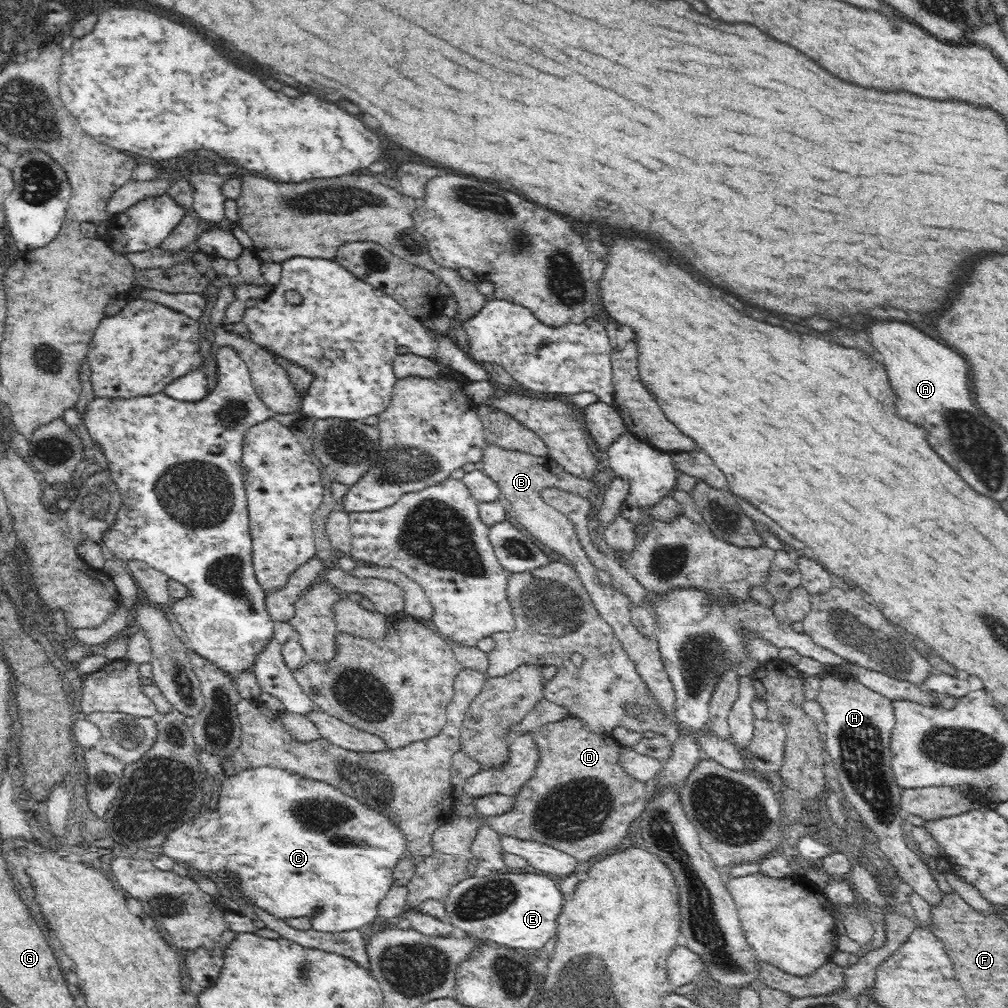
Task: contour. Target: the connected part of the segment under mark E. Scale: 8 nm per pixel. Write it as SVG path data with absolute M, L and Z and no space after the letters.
M492 871L489 876L464 878L456 886L452 886L448 898L443 900L446 911L448 911L447 920L450 924L461 928L475 939L504 945L512 949L523 951L524 953L535 952L546 946L548 940L556 938L558 916L560 910L565 906L567 898L558 882L550 879L545 873L526 873L524 871L509 871L499 874Z

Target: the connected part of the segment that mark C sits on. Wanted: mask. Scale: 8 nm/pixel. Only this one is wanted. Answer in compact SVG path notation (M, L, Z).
M266 766L249 768L232 778L228 796L222 792L220 812L204 812L200 820L170 832L164 858L154 860L154 865L172 871L170 864L174 860L184 860L204 872L230 869L240 877L248 896L271 915L284 920L306 916L311 920L312 929L336 934L358 930L374 922L379 915L380 902L393 887L392 872L407 855L407 842L390 818L336 787L279 767Z

